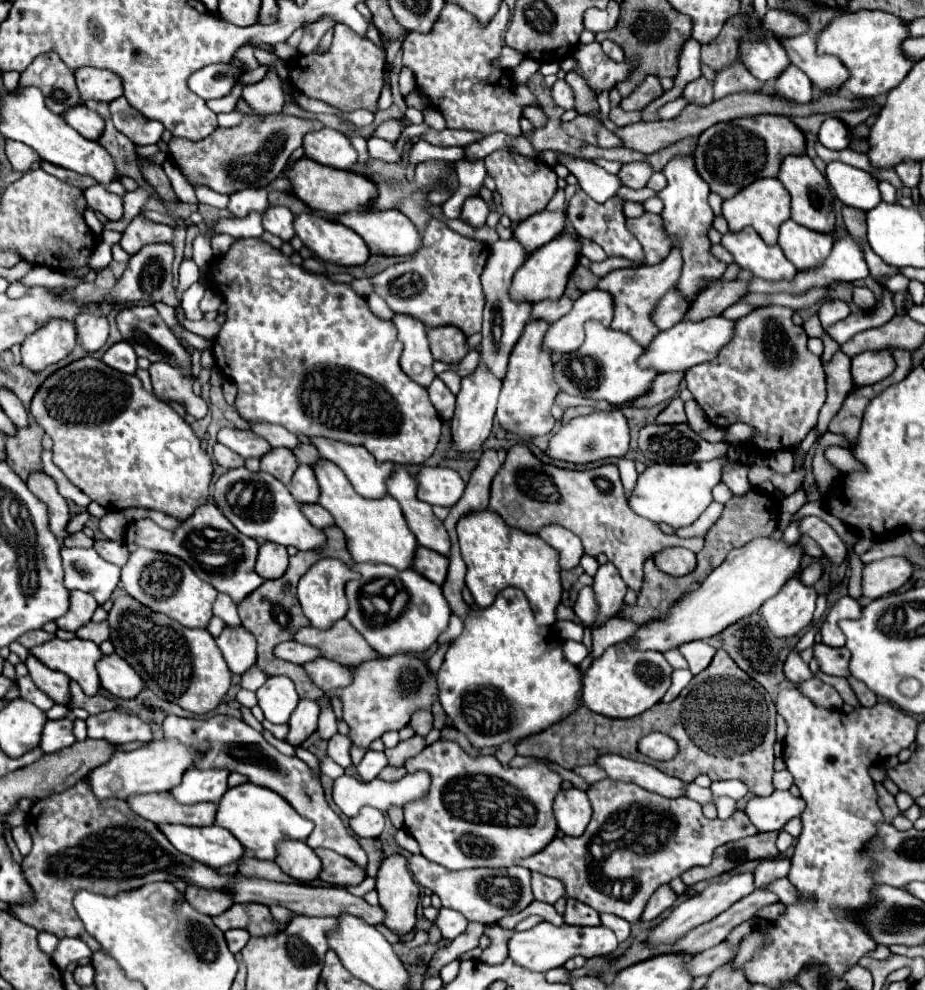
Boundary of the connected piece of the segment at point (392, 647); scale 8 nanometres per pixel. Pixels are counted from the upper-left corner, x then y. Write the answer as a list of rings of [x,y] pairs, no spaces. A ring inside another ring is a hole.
[[[365,566],[363,570],[363,578],[359,580],[349,580],[347,586],[345,586],[345,592],[347,592],[347,600],[349,600],[349,610],[345,614],[345,618],[351,622],[351,626],[367,640],[367,644],[379,652],[381,656],[393,656],[393,654],[399,654],[399,652],[409,652],[409,654],[419,654],[419,652],[425,652],[431,644],[435,644],[437,636],[449,626],[449,616],[451,616],[451,610],[443,598],[443,592],[437,584],[431,584],[429,580],[425,580],[423,576],[417,576],[417,572],[413,572],[411,568],[405,570],[405,572],[397,572],[395,568],[391,566],[377,566],[377,570],[373,566]],[[377,578],[391,578],[391,580],[401,580],[403,582],[403,588],[407,590],[409,594],[409,604],[405,608],[405,612],[385,624],[385,626],[373,626],[369,620],[365,620],[363,616],[363,608],[359,604],[359,594],[361,594],[361,588],[371,582],[371,580],[377,580]]]

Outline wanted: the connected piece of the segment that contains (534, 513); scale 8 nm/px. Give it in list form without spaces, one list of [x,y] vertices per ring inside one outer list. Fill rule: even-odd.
[[[517,444],[507,452],[503,468],[495,474],[491,484],[491,510],[495,510],[507,524],[525,532],[537,530],[549,522],[559,522],[577,534],[583,542],[585,554],[605,554],[621,572],[627,586],[639,594],[643,586],[643,564],[655,552],[667,546],[685,546],[693,552],[703,548],[703,538],[667,536],[655,522],[637,518],[627,506],[619,470],[615,464],[603,464],[591,470],[569,470],[541,462],[527,446]]]

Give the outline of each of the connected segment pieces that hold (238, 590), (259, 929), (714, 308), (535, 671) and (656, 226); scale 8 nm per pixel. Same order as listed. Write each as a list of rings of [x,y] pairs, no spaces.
[[[211,502],[201,504],[193,512],[193,516],[189,516],[177,530],[165,530],[149,518],[131,522],[127,526],[125,546],[129,550],[137,546],[145,546],[157,552],[169,552],[169,554],[179,556],[197,572],[201,580],[209,582],[219,592],[229,594],[235,602],[243,600],[247,594],[251,594],[255,588],[263,584],[263,578],[257,576],[255,572],[259,542],[237,532],[237,528],[233,528],[233,524],[229,524],[229,520],[225,520],[225,516]]]
[[[253,902],[233,904],[229,910],[215,916],[213,922],[223,932],[227,932],[231,928],[245,928],[251,936],[269,936],[269,934],[275,934],[277,930],[281,930],[275,924],[269,908],[261,906],[261,904],[253,904]]]
[[[741,270],[741,280],[737,284],[725,284],[723,280],[711,284],[703,294],[697,296],[697,300],[691,304],[691,308],[685,312],[683,320],[705,320],[709,316],[719,316],[727,306],[735,304],[745,292],[745,280],[749,280],[751,272]]]
[[[505,588],[501,594],[497,594],[495,602],[487,608],[473,608],[469,618],[465,620],[465,628],[463,628],[463,634],[451,642],[447,654],[445,654],[445,660],[437,672],[437,686],[439,686],[439,702],[445,710],[445,714],[453,720],[453,726],[463,732],[467,736],[467,740],[471,742],[473,748],[487,748],[487,746],[501,746],[503,742],[507,740],[521,740],[521,738],[527,738],[531,734],[537,734],[537,732],[543,732],[547,730],[549,726],[561,722],[563,718],[567,718],[569,714],[573,714],[575,710],[579,710],[581,706],[581,672],[579,672],[579,666],[571,664],[569,660],[565,660],[565,654],[563,654],[563,648],[561,648],[561,642],[557,638],[557,634],[551,630],[551,628],[543,628],[543,626],[537,626],[535,624],[535,618],[533,618],[533,612],[531,612],[531,606],[525,598],[525,594],[517,588]]]
[[[647,212],[639,218],[629,218],[627,228],[645,248],[645,264],[657,264],[669,254],[673,240],[665,232],[659,214]]]

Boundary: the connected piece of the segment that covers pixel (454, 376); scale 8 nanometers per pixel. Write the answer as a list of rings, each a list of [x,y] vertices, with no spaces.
[[[447,370],[447,372],[439,374],[439,378],[441,378],[441,380],[447,384],[447,388],[449,388],[453,394],[457,394],[457,392],[459,392],[459,388],[461,388],[461,376],[459,376],[457,372]]]

